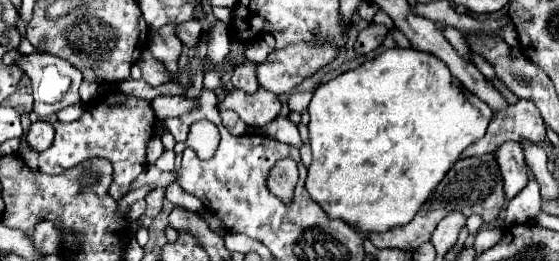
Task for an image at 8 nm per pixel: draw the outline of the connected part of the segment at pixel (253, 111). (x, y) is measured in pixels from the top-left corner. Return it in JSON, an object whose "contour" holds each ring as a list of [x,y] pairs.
{"contour":[[[259,88],[253,94],[241,92],[241,90],[231,90],[219,104],[219,112],[223,110],[233,110],[239,114],[239,118],[251,126],[251,128],[261,128],[275,120],[281,110],[281,102],[275,94]]]}

